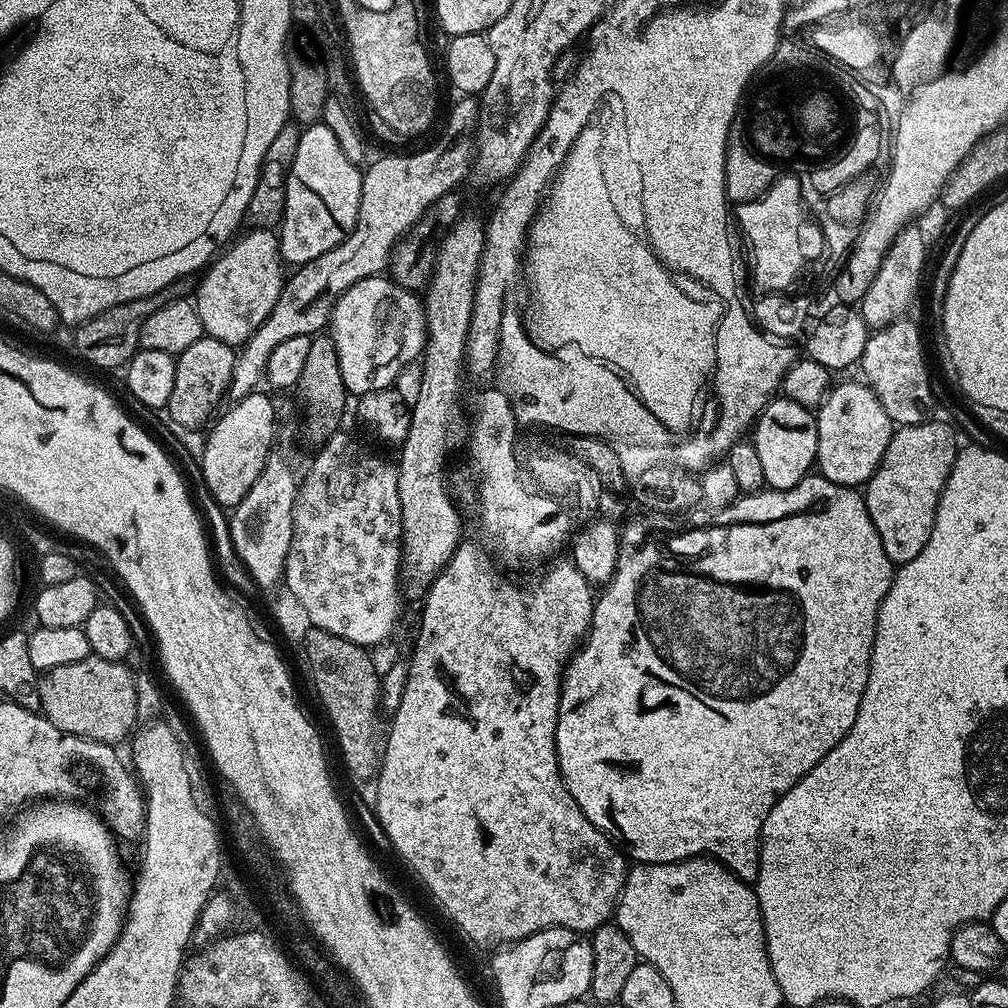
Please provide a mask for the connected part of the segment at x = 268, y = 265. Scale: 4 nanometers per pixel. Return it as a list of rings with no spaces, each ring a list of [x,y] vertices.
[[[259,226],[251,230],[253,232],[245,236],[237,235],[203,269],[204,277],[194,295],[198,318],[202,318],[205,333],[218,338],[218,342],[233,346],[245,344],[254,330],[266,322],[286,279],[286,268],[280,259],[279,235],[273,229]]]

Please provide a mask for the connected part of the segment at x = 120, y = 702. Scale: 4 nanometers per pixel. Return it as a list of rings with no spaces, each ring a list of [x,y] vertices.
[[[88,655],[86,658],[82,658],[82,662],[70,662],[70,666],[54,666],[49,672],[43,673],[40,681],[40,708],[42,709],[42,715],[49,720],[54,726],[58,726],[58,730],[62,730],[66,734],[71,736],[81,736],[87,740],[93,740],[94,742],[102,742],[103,744],[111,744],[113,746],[119,745],[119,740],[127,741],[129,737],[133,735],[134,729],[138,724],[138,715],[136,713],[136,692],[135,692],[135,680],[133,669],[128,669],[127,663],[118,660],[107,660],[101,656]]]

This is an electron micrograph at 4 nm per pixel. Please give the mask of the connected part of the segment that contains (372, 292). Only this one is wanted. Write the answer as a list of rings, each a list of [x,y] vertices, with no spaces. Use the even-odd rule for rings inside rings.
[[[381,274],[354,282],[350,290],[340,295],[332,311],[330,335],[338,346],[338,366],[342,366],[344,387],[353,397],[361,398],[389,387],[388,336],[404,336],[392,348],[396,366],[407,366],[421,359],[428,342],[428,320],[417,293]]]

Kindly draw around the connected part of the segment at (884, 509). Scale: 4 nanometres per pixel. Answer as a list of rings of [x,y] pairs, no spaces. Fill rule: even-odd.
[[[935,418],[923,424],[899,425],[892,433],[890,446],[886,446],[886,454],[882,454],[878,470],[874,470],[868,483],[863,485],[862,495],[870,522],[874,522],[874,530],[878,530],[878,538],[882,538],[882,550],[886,550],[886,558],[890,558],[893,565],[918,558],[922,546],[930,542],[936,507],[958,451],[950,428]]]

